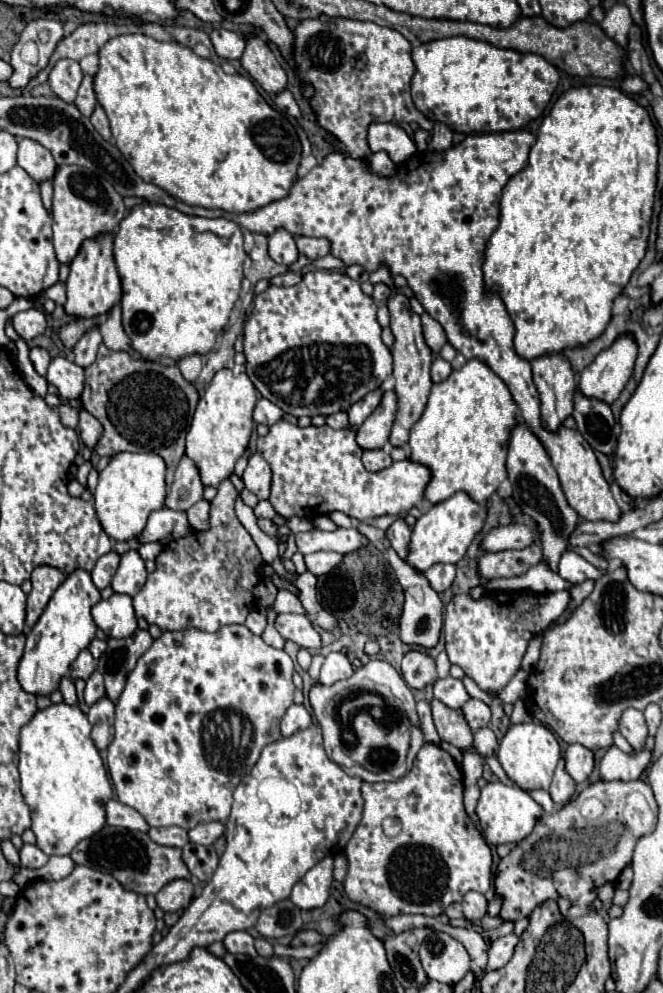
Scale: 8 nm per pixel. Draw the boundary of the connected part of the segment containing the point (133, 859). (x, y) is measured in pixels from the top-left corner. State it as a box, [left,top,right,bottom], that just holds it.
[71,826,191,894]

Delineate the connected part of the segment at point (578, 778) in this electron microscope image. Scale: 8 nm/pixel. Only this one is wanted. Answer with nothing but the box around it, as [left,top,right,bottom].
[565,744,595,782]

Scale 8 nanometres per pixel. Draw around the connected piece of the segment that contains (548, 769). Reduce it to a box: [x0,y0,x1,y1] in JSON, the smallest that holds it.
[497,722,561,790]

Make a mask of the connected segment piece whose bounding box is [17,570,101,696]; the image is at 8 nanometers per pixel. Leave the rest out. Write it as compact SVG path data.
M75 570L55 590L45 612L41 614L37 624L27 634L25 652L19 662L19 670L17 670L17 680L25 692L33 696L51 696L55 690L59 690L59 682L69 672L71 662L95 638L97 626L93 622L91 608L99 600L101 600L99 590L93 586L91 574L85 570Z

